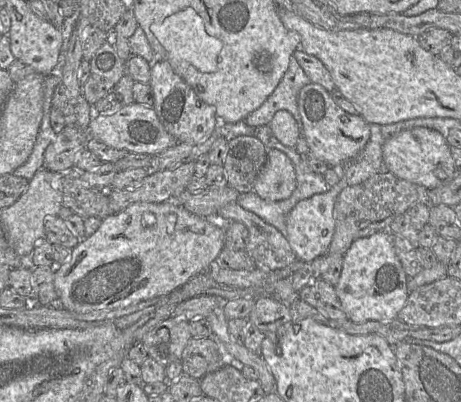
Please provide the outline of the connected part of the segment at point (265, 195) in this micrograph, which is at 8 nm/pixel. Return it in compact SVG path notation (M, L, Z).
M268 150L252 191L262 199L281 201L287 199L295 188L296 173L290 158L280 150Z

